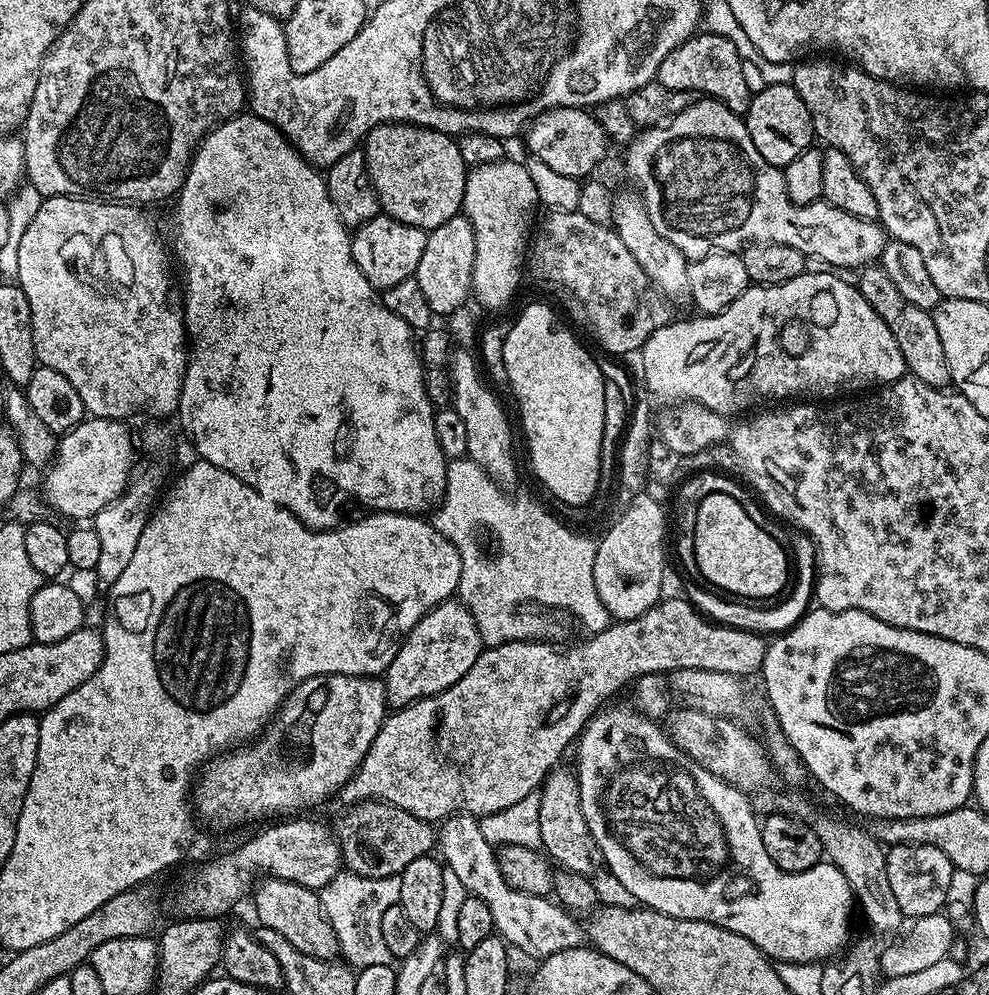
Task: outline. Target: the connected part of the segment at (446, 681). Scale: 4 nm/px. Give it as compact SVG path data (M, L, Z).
M449 598L436 605L406 633L394 654L387 672L383 673L384 691L389 705L413 704L427 696L436 696L454 686L480 656L482 645L472 611L459 599Z

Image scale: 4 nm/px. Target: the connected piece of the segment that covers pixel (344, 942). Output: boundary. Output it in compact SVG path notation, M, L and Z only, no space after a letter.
M340 872L327 886L319 889L318 895L327 920L335 936L339 938L343 959L353 969L391 963L393 957L382 939L381 918L390 906L399 903L401 896L399 876L374 879L355 872Z

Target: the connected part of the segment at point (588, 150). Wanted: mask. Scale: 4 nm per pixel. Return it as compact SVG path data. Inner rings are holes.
M551 108L527 125L528 148L535 159L558 170L558 174L588 178L604 160L610 137L591 111L582 108ZM592 172L592 173L591 173Z

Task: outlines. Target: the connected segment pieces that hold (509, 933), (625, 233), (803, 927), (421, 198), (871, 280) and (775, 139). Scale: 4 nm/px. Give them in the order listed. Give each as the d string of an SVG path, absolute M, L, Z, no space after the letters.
M468 813L453 814L448 817L443 828L438 836L438 850L439 853L442 852L440 856L445 867L451 875L456 876L462 882L467 893L478 896L486 902L486 906L490 908L492 925L505 943L514 948L516 946L522 953L534 958L533 960L544 959L560 950L577 948L583 943L584 930L581 923L579 926L572 918L574 916L562 908L559 903L552 901L549 897L528 895L510 887L504 878L503 867L500 868L496 860L493 845L482 834L480 821L477 817Z
M629 190L615 197L612 201L614 214L612 222L616 233L626 242L626 250L638 258L638 266L646 270L652 279L652 286L664 297L665 300L676 304L688 304L690 300L690 274L688 265L690 261L674 246L674 242L666 242L658 230L654 230L654 222L650 222L650 214L646 210L643 200L635 191Z
M607 708L597 712L580 733L578 743L575 745L576 756L580 761L574 764L574 771L576 779L580 781L580 809L586 818L586 826L592 841L596 843L599 859L604 859L608 863L605 864L607 871L612 872L614 878L618 878L618 882L626 886L626 890L630 890L633 901L653 908L656 912L670 914L674 918L705 920L726 930L734 930L734 934L742 934L742 938L750 938L750 942L754 942L758 950L762 950L765 956L776 962L789 960L811 964L835 957L832 955L840 947L843 949L849 943L848 923L852 920L852 906L854 908L852 886L842 874L842 870L838 870L830 862L821 862L805 872L782 871L774 862L774 858L766 854L766 846L762 842L760 833L761 821L752 817L752 808L747 800L749 797L743 791L735 788L733 784L728 784L721 776L715 776L710 770L703 768L698 761L689 757L661 725L661 729L656 725L659 723L653 717L646 716L639 710L623 712L620 708Z
M380 124L372 129L362 141L364 161L372 189L380 200L381 209L398 222L431 230L450 222L450 218L461 215L463 194L466 190L469 169L460 153L460 145L446 132L435 132L432 128L419 128L416 124Z
M865 267L859 276L860 293L866 298L866 302L870 302L878 318L886 322L890 334L894 334L902 350L907 375L918 378L918 382L926 382L926 386L931 388L947 389L952 384L950 366L946 366L946 350L942 350L942 338L938 338L938 326L934 326L932 312L922 310L922 306L914 306L914 302L906 302L906 298L902 298L882 267Z
M791 83L769 84L761 92L755 93L743 121L748 127L750 142L754 142L758 154L762 154L762 158L766 158L766 162L775 168L784 169L790 162L794 162L794 158L798 158L798 154L813 147L810 110L806 110L806 102L802 102Z

